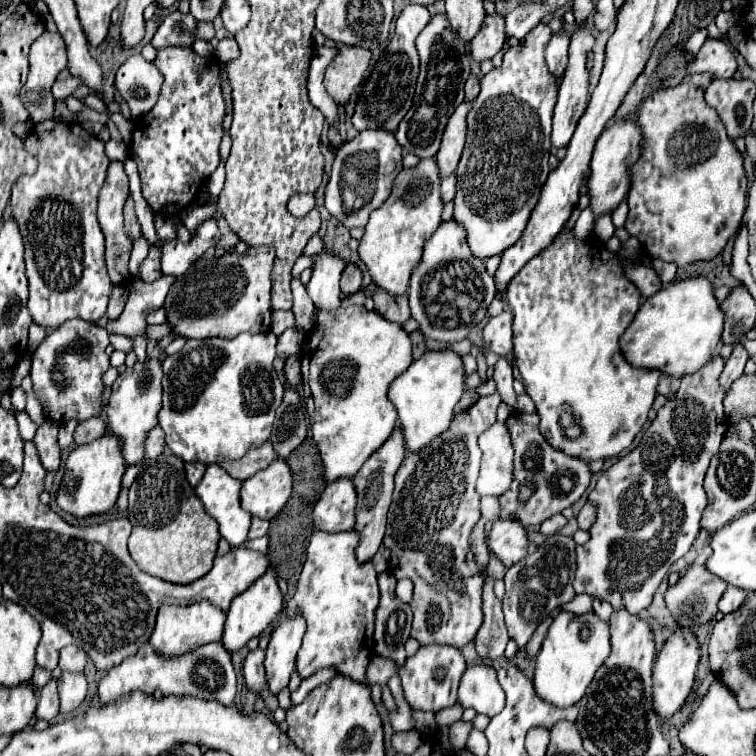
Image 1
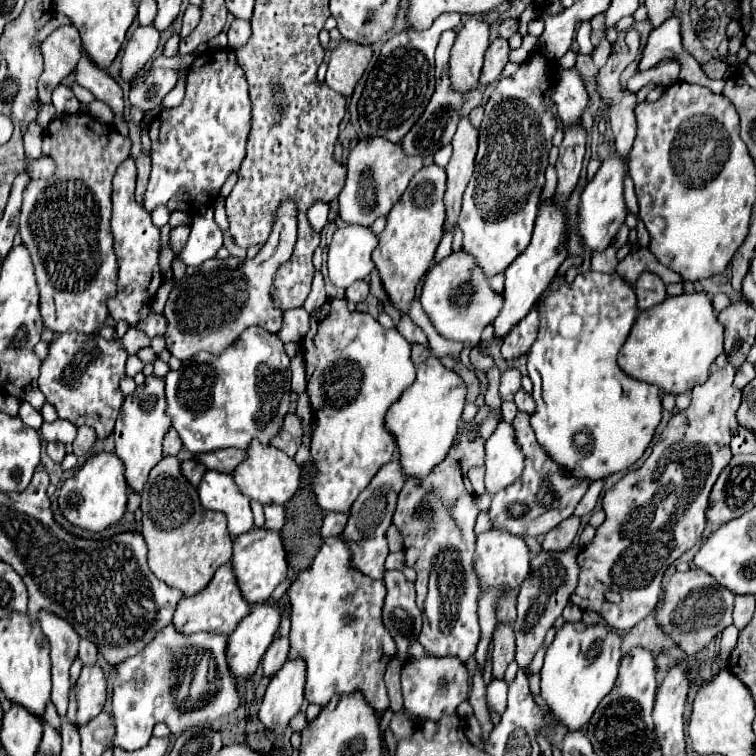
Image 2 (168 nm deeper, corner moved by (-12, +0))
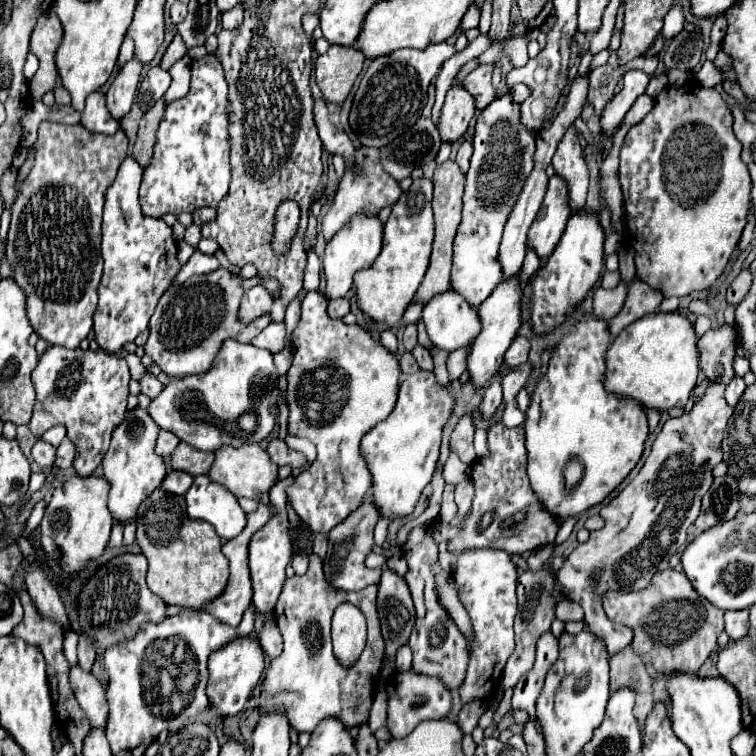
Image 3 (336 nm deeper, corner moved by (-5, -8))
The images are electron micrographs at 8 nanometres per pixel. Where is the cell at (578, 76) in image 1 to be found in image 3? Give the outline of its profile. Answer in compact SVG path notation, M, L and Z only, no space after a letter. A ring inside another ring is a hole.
M559 175L549 179L543 205L529 229L527 245L545 261L557 247L569 219L567 207L567 183Z

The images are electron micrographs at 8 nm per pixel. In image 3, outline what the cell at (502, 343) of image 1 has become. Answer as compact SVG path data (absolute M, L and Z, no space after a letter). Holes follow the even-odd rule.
M517 337L517 339L513 339L511 347L505 353L505 363L511 369L515 369L515 367L519 367L521 363L527 361L527 355L529 355L529 341L523 339L523 337Z

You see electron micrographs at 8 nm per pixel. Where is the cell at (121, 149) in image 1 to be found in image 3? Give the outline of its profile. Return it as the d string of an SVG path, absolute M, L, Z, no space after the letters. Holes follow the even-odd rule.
M99 91L87 97L85 111L81 113L81 125L91 133L105 133L105 135L113 135L117 127L120 127L120 123L113 121L113 117L109 115L105 95L101 95Z

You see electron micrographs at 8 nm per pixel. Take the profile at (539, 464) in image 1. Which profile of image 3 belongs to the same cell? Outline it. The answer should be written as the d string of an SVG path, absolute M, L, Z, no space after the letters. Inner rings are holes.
M497 423L489 429L487 437L489 455L475 459L471 467L471 481L475 487L471 513L461 527L461 533L449 541L449 553L461 553L471 549L501 549L509 555L523 555L555 541L559 531L557 519L543 509L537 495L533 493L527 477L527 451L525 451L525 431L523 427L509 429L503 423ZM491 517L489 525L483 525L483 519Z

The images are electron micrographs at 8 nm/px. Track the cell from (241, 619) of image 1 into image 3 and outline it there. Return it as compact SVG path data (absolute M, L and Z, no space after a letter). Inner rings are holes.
M239 637L229 647L221 647L221 651L215 651L209 657L209 681L207 681L207 697L211 703L211 709L219 719L233 717L245 709L247 699L251 697L255 685L261 679L263 673L263 651L261 645L257 645L255 637Z

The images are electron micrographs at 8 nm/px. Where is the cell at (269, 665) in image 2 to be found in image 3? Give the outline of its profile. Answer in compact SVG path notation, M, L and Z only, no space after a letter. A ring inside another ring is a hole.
M265 621L263 629L257 633L257 641L263 647L263 651L269 655L269 659L275 659L281 653L281 647L283 647L283 639L281 639L277 623Z

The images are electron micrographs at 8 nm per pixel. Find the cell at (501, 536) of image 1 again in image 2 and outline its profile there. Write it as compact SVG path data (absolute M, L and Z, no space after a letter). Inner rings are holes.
M492 529L488 533L478 535L476 541L476 557L474 557L476 571L480 573L480 585L482 589L488 589L492 585L510 585L510 591L504 595L504 599L498 603L496 617L502 623L512 623L516 619L516 595L522 579L530 571L530 549L520 535L510 535L502 529Z

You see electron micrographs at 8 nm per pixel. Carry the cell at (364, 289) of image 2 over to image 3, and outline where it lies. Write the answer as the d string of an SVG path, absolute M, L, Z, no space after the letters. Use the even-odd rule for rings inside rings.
M341 297L341 299L331 299L329 305L327 305L327 313L329 313L329 317L333 317L333 319L345 317L345 315L349 313L349 301L347 301L345 297Z

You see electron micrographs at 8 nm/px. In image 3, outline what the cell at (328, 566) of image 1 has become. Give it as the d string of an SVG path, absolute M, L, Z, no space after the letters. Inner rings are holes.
M311 555L309 571L299 579L297 577L287 579L279 595L275 607L275 621L283 635L285 647L283 653L271 659L269 663L257 705L259 711L283 713L297 733L313 733L313 729L325 717L339 719L347 729L359 727L369 717L385 649L375 599L377 585L367 585L357 593L333 591L333 587L325 583L321 559L317 555ZM345 601L357 605L367 617L369 625L365 651L351 669L345 669L337 663L331 647L331 617L335 607Z

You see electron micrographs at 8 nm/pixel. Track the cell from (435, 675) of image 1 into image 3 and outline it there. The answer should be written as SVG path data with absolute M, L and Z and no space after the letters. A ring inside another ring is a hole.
M415 671L395 673L387 683L387 729L393 739L403 739L425 719L443 719L451 709L451 693L439 679L417 675Z

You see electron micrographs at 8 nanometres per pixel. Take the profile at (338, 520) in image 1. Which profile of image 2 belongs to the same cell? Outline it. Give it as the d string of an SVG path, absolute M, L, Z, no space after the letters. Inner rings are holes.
M328 511L324 515L324 523L322 523L322 537L330 537L330 535L342 535L346 523L350 519L350 513L338 513L338 511Z

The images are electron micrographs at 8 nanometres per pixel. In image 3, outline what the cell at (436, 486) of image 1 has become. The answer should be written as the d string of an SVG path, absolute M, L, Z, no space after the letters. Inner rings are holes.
M425 523L421 527L415 527L411 531L407 543L403 545L403 555L409 563L405 581L409 583L409 589L411 589L411 595L415 601L415 611L417 611L417 621L415 621L413 633L409 637L409 647L413 651L413 671L415 673L437 677L443 681L443 685L449 691L455 691L461 687L461 683L465 679L469 647L467 647L467 639L457 629L455 621L439 605L439 599L435 593L435 579L431 573L431 563L439 551L437 551L437 543L431 537L433 529L435 529L435 523Z

